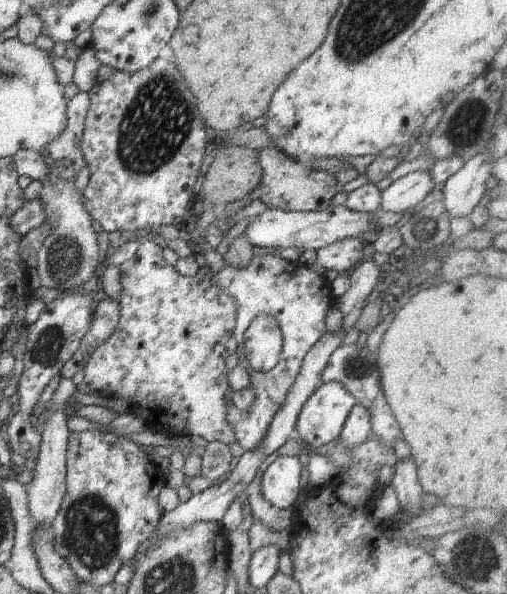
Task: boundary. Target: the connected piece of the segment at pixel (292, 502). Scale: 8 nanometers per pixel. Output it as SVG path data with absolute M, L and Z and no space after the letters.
M279 456L263 474L263 499L283 513L292 511L302 494L300 482L303 468L296 456Z

